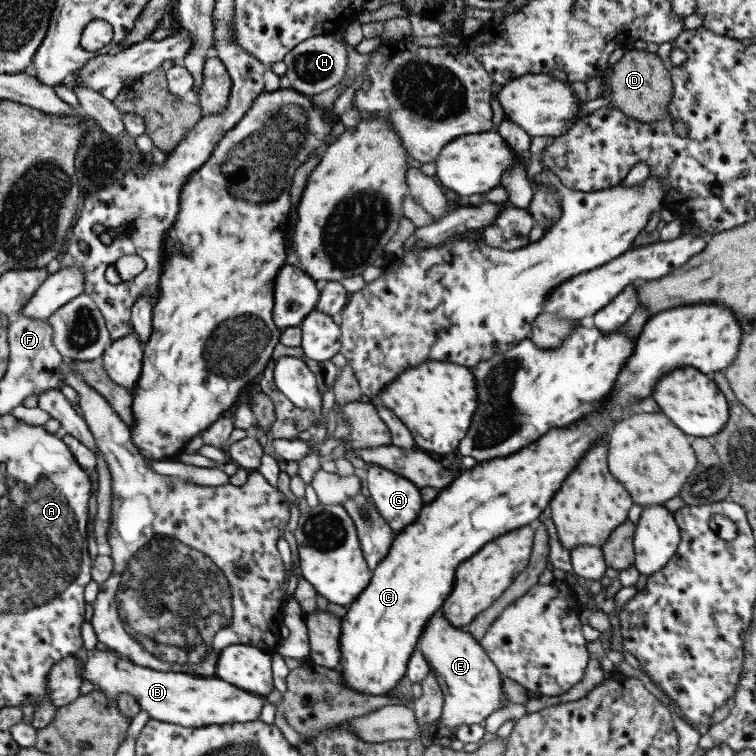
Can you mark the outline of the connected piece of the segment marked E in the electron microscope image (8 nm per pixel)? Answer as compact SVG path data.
M443 614L431 615L419 637L417 649L423 653L428 668L434 672L435 682L443 694L440 720L452 733L459 725L479 724L503 706L506 698L501 692L498 668L469 632L453 627Z

